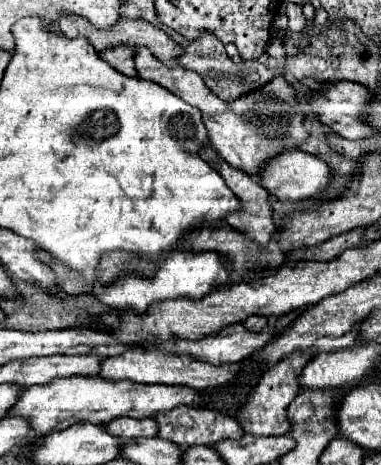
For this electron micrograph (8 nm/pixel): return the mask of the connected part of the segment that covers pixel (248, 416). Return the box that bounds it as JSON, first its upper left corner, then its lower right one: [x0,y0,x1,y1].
[238,350,316,436]

